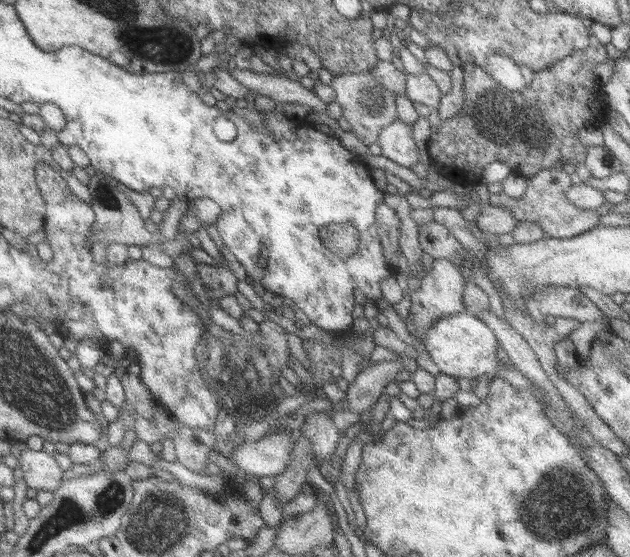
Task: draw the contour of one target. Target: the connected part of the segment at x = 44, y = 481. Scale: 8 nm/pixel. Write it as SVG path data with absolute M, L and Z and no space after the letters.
M23 447L18 459L23 479L31 489L55 493L64 483L64 470L54 455L46 451L35 452Z

